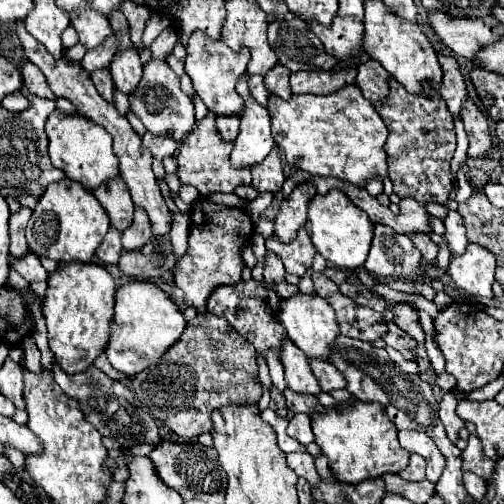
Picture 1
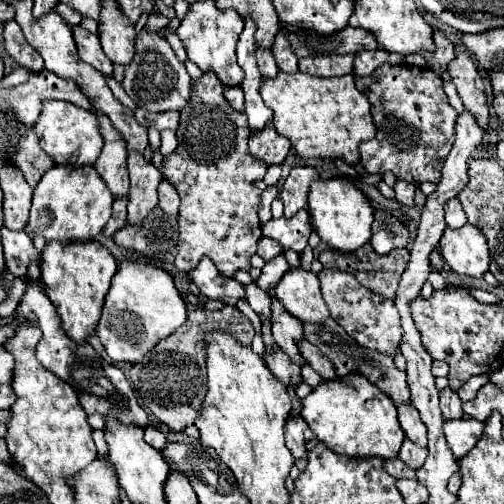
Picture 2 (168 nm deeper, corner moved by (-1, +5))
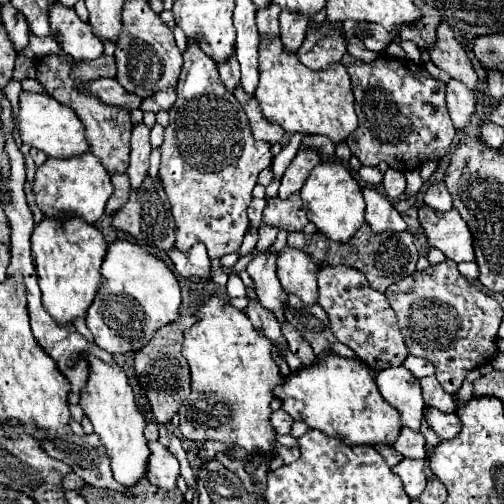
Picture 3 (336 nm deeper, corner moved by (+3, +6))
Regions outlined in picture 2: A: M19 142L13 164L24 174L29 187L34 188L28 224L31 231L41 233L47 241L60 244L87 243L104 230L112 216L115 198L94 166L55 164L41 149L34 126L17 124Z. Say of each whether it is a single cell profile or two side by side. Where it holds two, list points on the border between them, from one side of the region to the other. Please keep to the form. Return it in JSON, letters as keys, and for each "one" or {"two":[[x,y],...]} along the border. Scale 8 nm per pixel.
{"A":{"two":[[55,166],[52,166],[32,187]]}}

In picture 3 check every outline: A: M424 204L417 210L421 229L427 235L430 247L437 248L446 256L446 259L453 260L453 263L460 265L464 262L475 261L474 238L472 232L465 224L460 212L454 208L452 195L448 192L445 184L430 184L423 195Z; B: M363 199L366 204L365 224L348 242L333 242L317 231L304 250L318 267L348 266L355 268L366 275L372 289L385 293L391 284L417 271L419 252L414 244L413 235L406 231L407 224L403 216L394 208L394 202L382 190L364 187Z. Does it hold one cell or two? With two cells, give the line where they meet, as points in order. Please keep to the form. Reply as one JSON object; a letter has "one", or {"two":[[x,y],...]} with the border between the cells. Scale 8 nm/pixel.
{"A":{"two":[[425,205],[429,205],[438,211],[447,211],[454,208]]},"B":{"two":[[365,223],[377,234],[381,234],[384,231],[405,231]]}}

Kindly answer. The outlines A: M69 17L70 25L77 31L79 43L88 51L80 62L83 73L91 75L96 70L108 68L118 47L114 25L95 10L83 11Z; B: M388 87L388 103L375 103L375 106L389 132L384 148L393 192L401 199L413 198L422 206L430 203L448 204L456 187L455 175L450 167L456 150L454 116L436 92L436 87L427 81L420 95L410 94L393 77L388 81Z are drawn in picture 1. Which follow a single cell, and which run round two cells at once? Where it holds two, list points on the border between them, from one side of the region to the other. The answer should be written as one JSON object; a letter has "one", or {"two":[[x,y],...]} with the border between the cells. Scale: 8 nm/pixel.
{"A":{"two":[[113,35],[111,34],[100,45],[88,51]]},"B":"one"}

